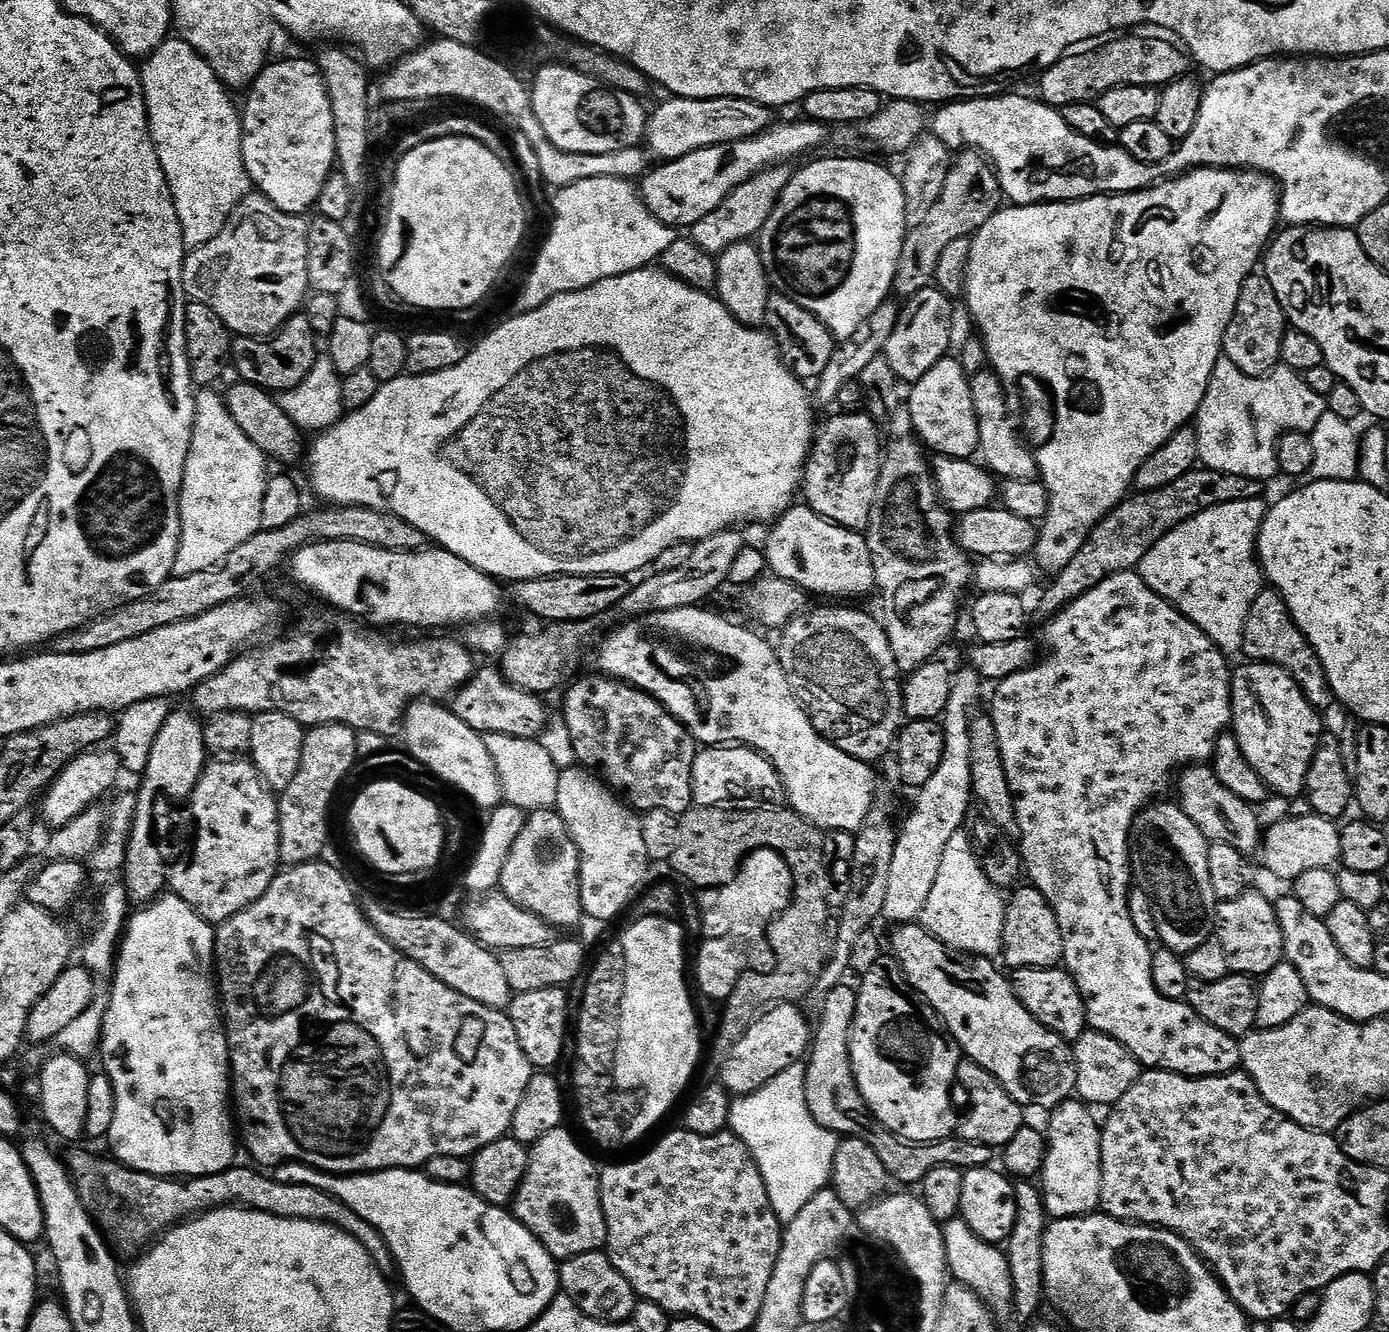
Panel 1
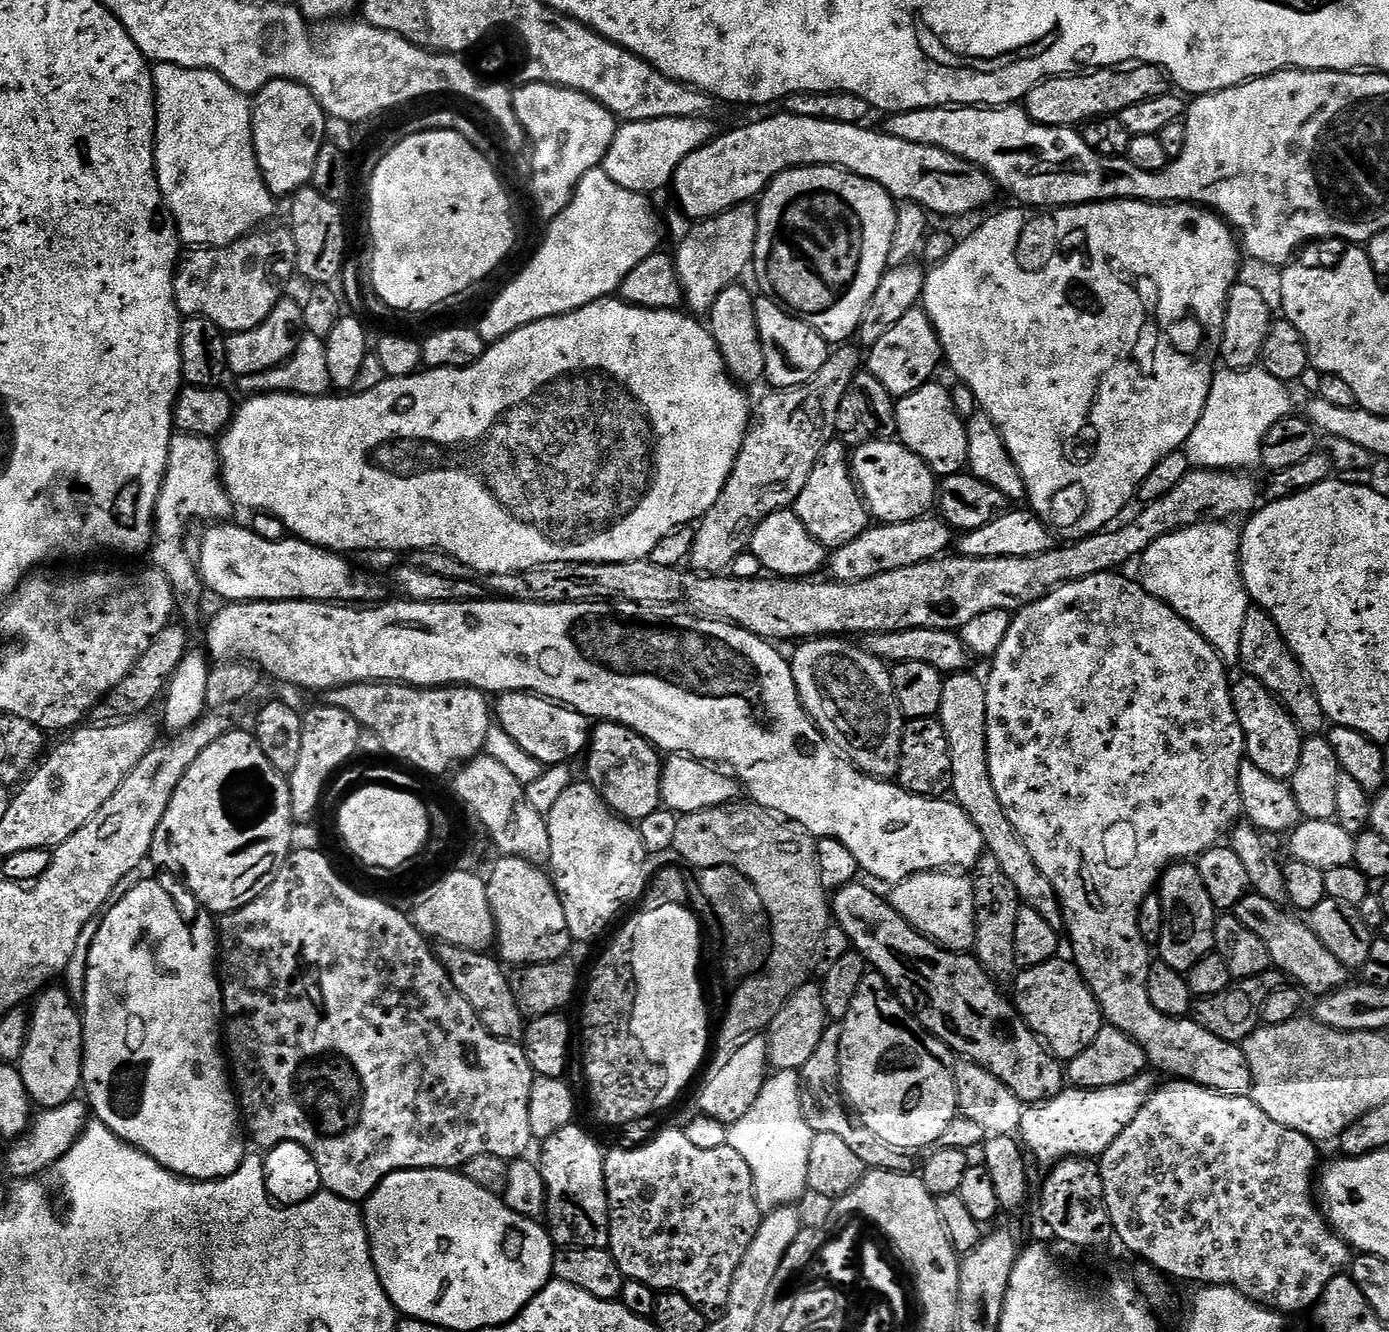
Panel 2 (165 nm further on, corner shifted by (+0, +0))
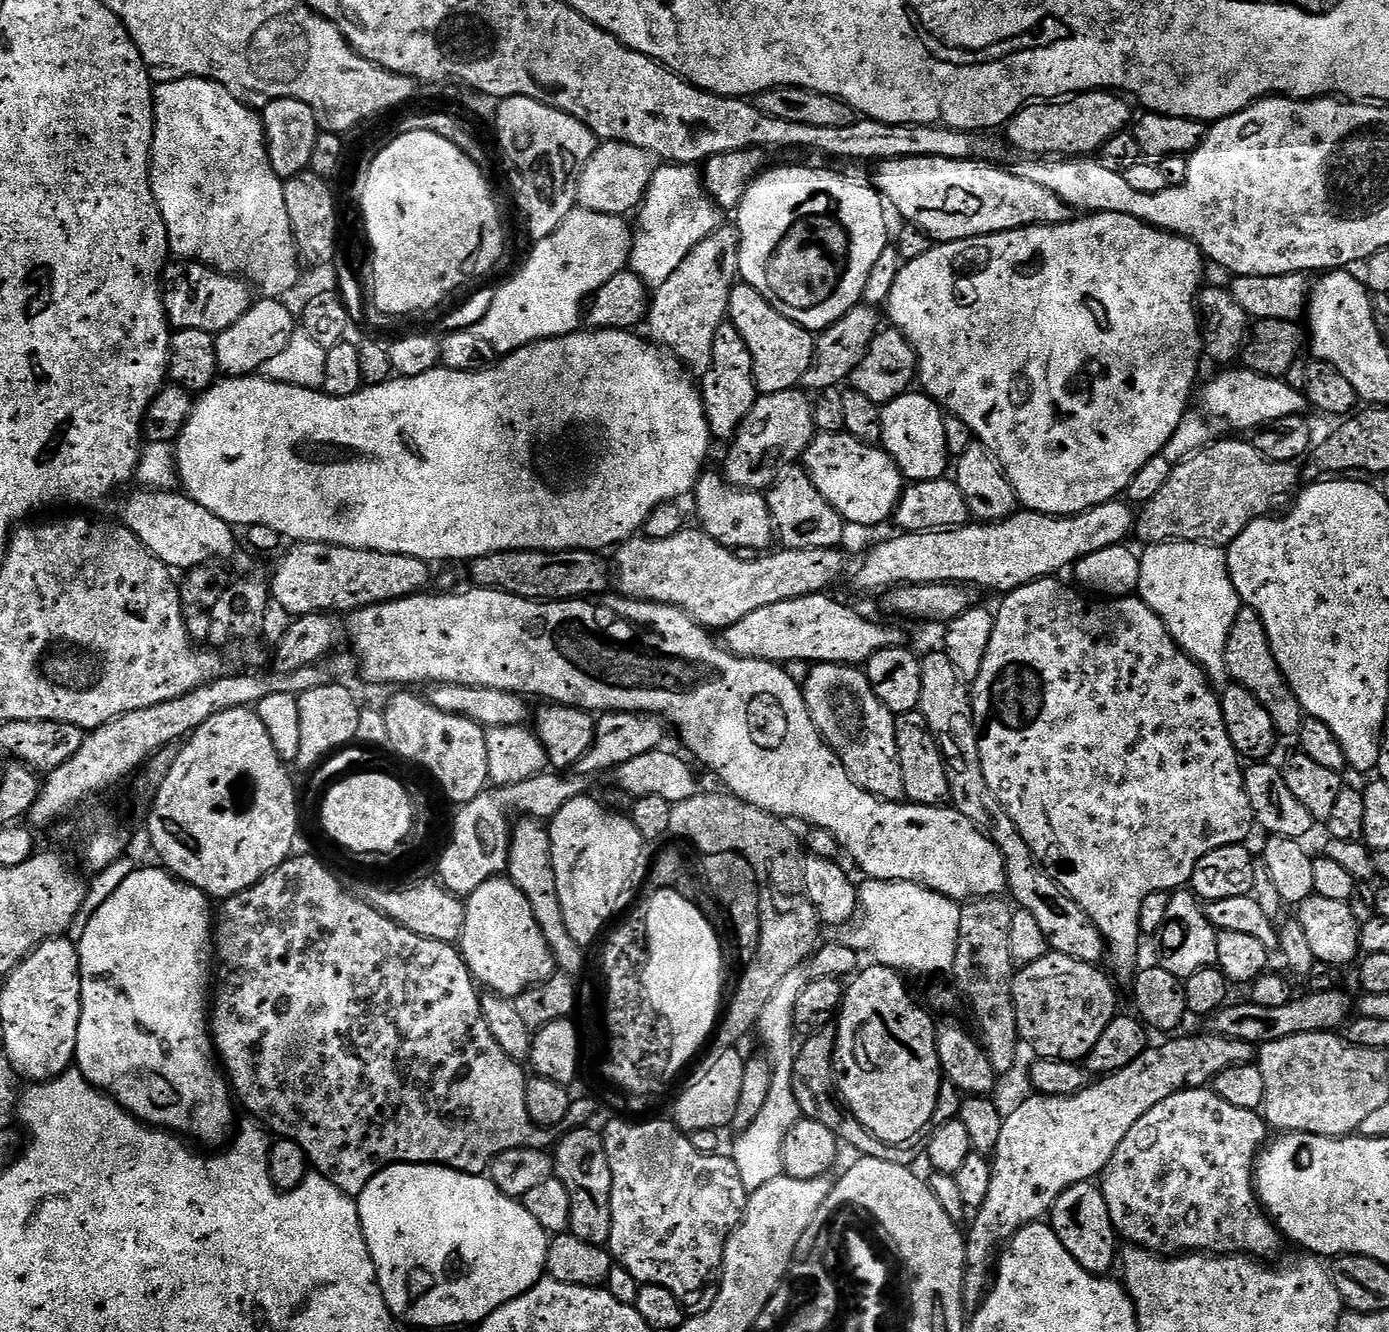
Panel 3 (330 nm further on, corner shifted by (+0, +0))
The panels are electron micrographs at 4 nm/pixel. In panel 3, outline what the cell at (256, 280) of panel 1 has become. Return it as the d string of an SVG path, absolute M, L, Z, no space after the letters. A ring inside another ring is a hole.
M195 262L169 263L162 277L164 313L168 315L169 325L173 329L193 328L219 334L234 326L234 322L238 322L238 318L246 314L246 310L254 303L251 291L253 289L249 281Z

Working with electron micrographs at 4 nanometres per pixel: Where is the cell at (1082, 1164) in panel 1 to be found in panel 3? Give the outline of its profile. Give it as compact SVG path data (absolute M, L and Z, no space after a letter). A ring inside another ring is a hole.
M1085 1182L1070 1186L1070 1190L1063 1192L1058 1202L1052 1207L1050 1213L1050 1227L1066 1246L1069 1254L1076 1259L1087 1272L1093 1276L1104 1276L1112 1268L1112 1263L1117 1263L1116 1244L1118 1245L1118 1233L1112 1219L1110 1210L1106 1210L1106 1198L1100 1193L1095 1183Z

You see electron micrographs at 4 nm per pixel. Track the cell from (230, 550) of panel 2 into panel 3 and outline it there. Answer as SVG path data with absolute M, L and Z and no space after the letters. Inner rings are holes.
M136 490L121 510L119 519L169 569L187 570L209 562L228 562L236 552L233 525L198 506L176 490Z

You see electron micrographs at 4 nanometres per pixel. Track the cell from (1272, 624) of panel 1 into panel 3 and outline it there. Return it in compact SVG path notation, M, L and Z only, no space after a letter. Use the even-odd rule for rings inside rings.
M1241 607L1238 618L1234 618L1234 626L1226 642L1226 670L1231 683L1240 684L1246 690L1250 690L1250 694L1254 694L1254 698L1258 698L1258 702L1266 706L1266 714L1270 714L1270 722L1274 722L1277 737L1299 737L1306 719L1304 707L1298 702L1294 690L1290 690L1274 658L1266 626L1262 626L1262 618L1253 608Z

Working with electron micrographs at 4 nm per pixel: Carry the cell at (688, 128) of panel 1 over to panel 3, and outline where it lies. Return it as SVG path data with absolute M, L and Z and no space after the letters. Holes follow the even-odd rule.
M617 140L601 143L580 172L580 181L576 184L579 207L589 208L598 214L627 217L628 212L635 213L644 203L653 171L654 157L651 152Z

